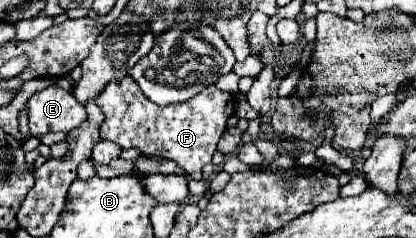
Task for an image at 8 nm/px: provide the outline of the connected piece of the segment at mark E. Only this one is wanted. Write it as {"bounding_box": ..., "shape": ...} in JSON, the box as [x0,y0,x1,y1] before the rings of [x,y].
{"bounding_box":[27,85,87,137],"shape":[[[59,85],[33,93],[27,101],[27,115],[31,135],[35,137],[43,137],[49,131],[69,133],[87,119],[85,105]]]}

